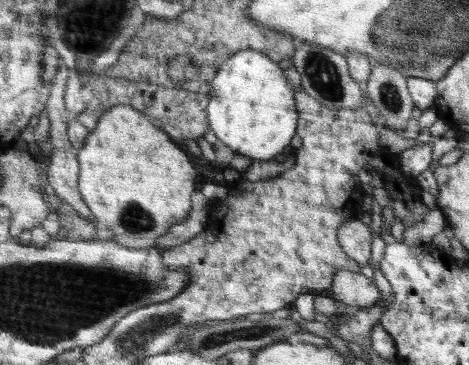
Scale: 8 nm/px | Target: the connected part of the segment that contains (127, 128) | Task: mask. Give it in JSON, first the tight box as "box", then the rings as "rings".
{"box":[77,104,197,240],"rings":[[[127,104],[110,108],[98,120],[97,126],[94,127],[95,132],[87,135],[82,148],[77,150],[81,172],[78,175],[78,189],[95,222],[113,234],[145,235],[147,240],[153,240],[187,219],[197,173],[185,152],[179,150],[163,130],[153,126],[141,111]]]}

